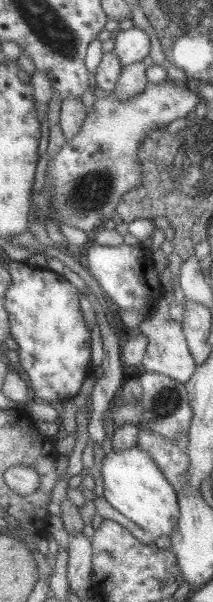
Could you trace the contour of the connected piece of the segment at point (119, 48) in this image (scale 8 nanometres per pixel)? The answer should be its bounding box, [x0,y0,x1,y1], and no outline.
[111,26,151,67]

